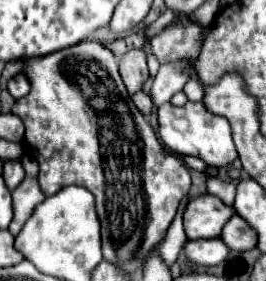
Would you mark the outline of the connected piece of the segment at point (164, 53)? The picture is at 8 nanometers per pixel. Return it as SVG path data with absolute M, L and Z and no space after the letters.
M175 23L161 31L157 37L151 39L149 47L157 55L159 63L175 61L189 57L191 63L195 63L199 51L201 51L201 31L203 27L197 23Z

